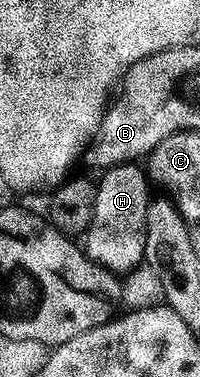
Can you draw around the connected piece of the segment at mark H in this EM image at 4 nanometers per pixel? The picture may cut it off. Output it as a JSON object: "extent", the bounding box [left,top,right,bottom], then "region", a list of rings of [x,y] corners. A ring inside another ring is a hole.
{"extent":[83,162,151,274],"region":[[[130,162],[116,164],[100,173],[101,180],[96,181],[95,210],[91,218],[91,226],[83,233],[85,255],[90,256],[96,264],[103,266],[114,274],[128,274],[145,259],[145,223],[147,222],[148,206],[151,201],[151,181],[146,169],[140,163]]]}

